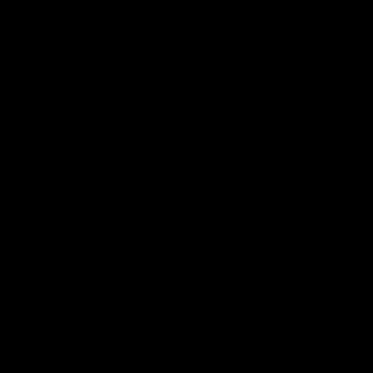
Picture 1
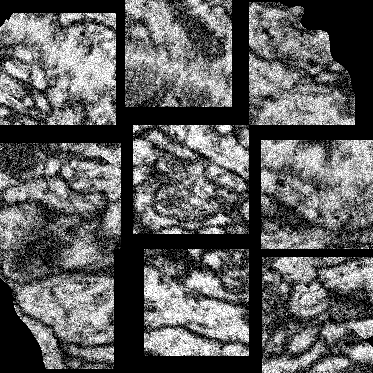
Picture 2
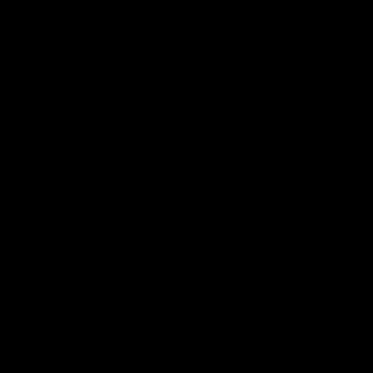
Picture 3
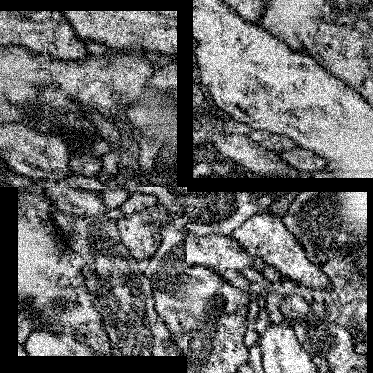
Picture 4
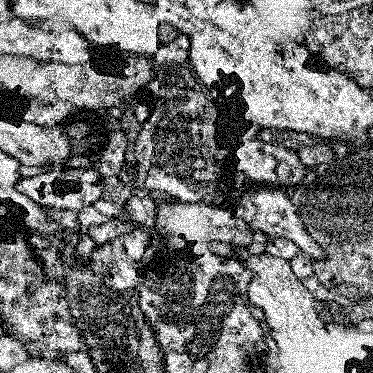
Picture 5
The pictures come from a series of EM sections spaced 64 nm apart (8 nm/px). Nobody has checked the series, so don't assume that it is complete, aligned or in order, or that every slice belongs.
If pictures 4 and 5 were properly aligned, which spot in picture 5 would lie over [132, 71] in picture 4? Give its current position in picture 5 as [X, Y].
[143, 72]

